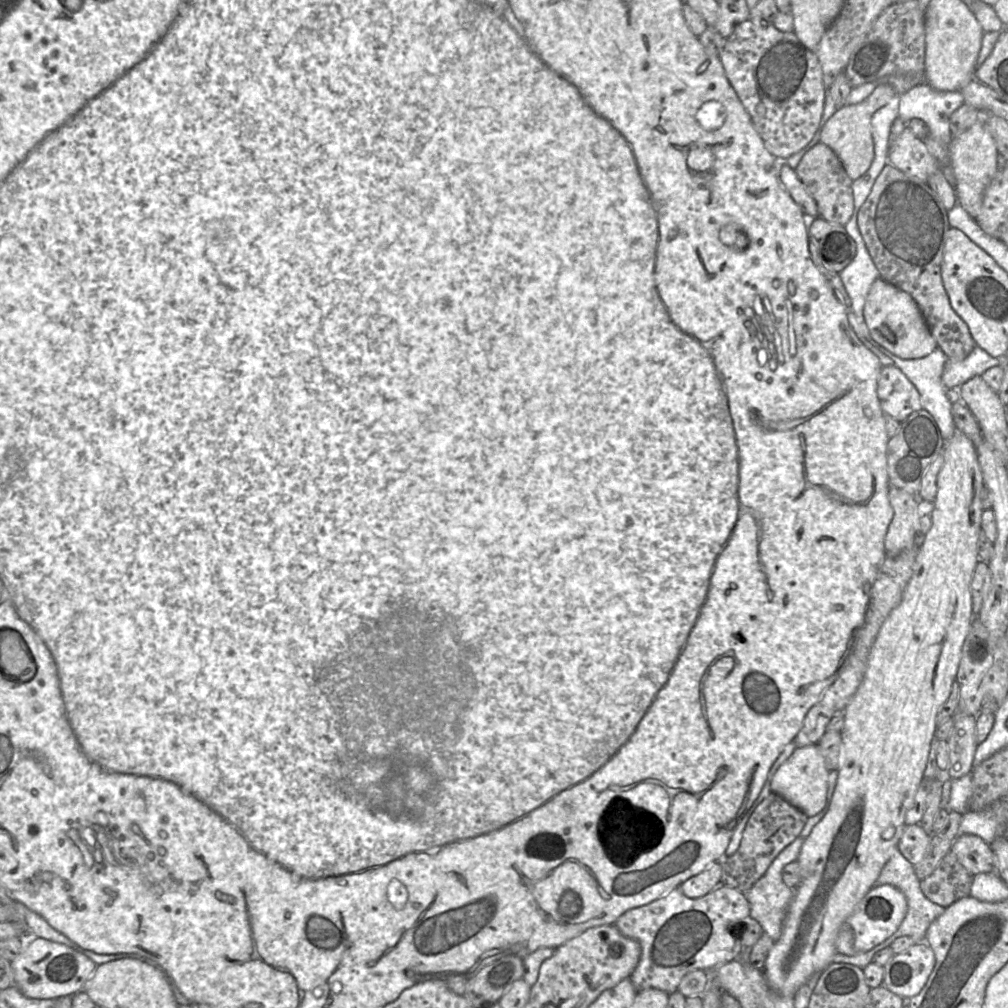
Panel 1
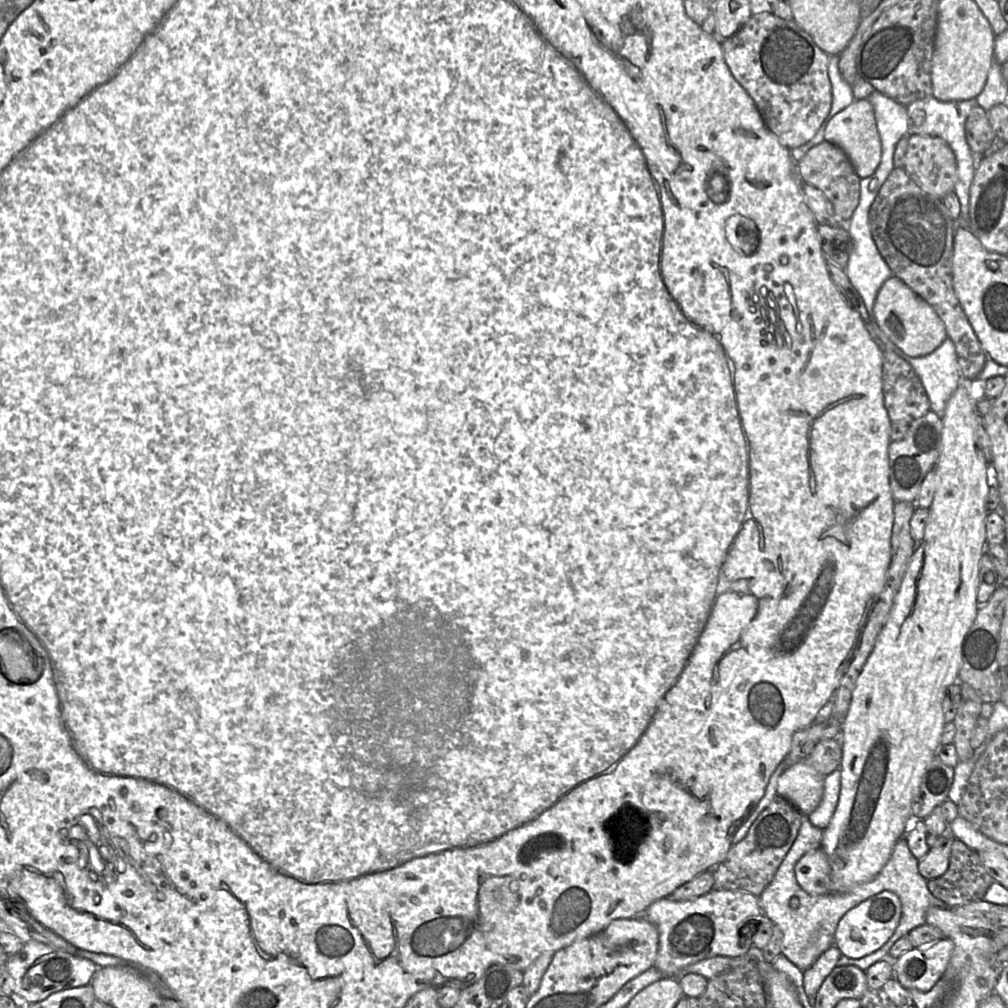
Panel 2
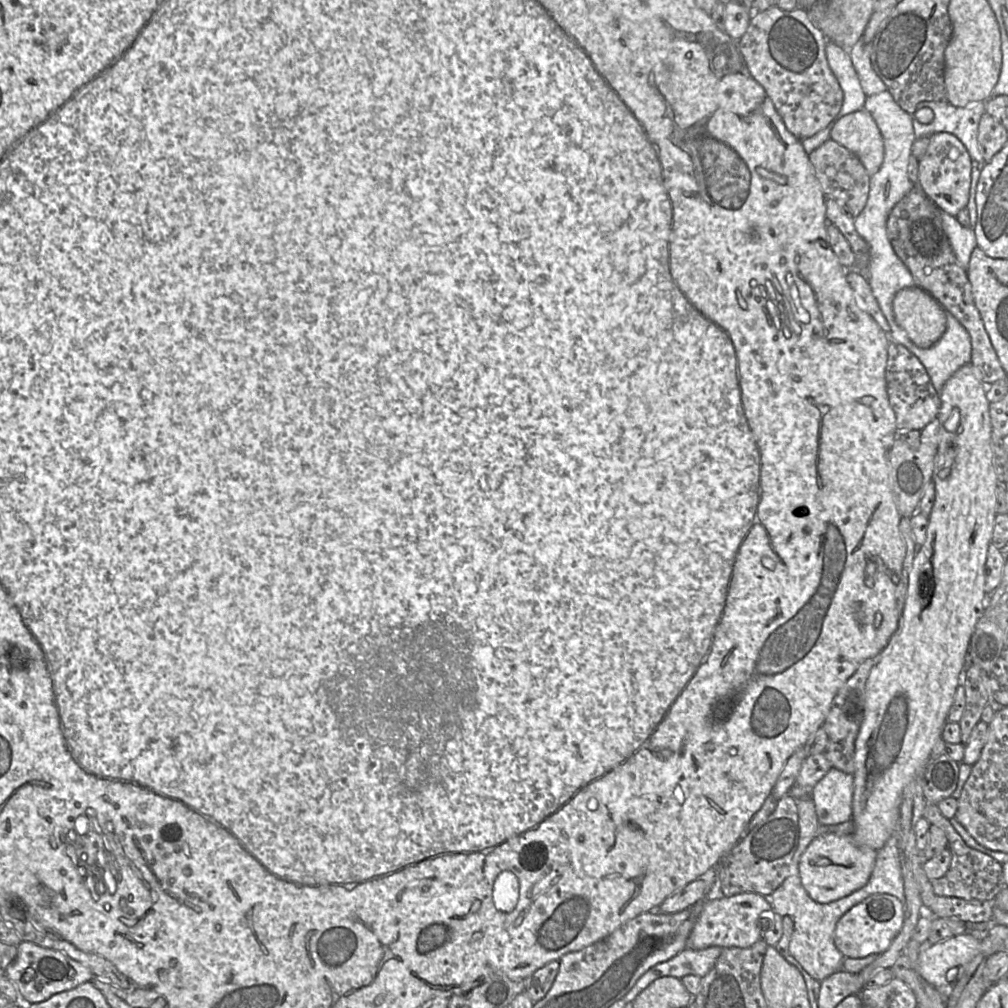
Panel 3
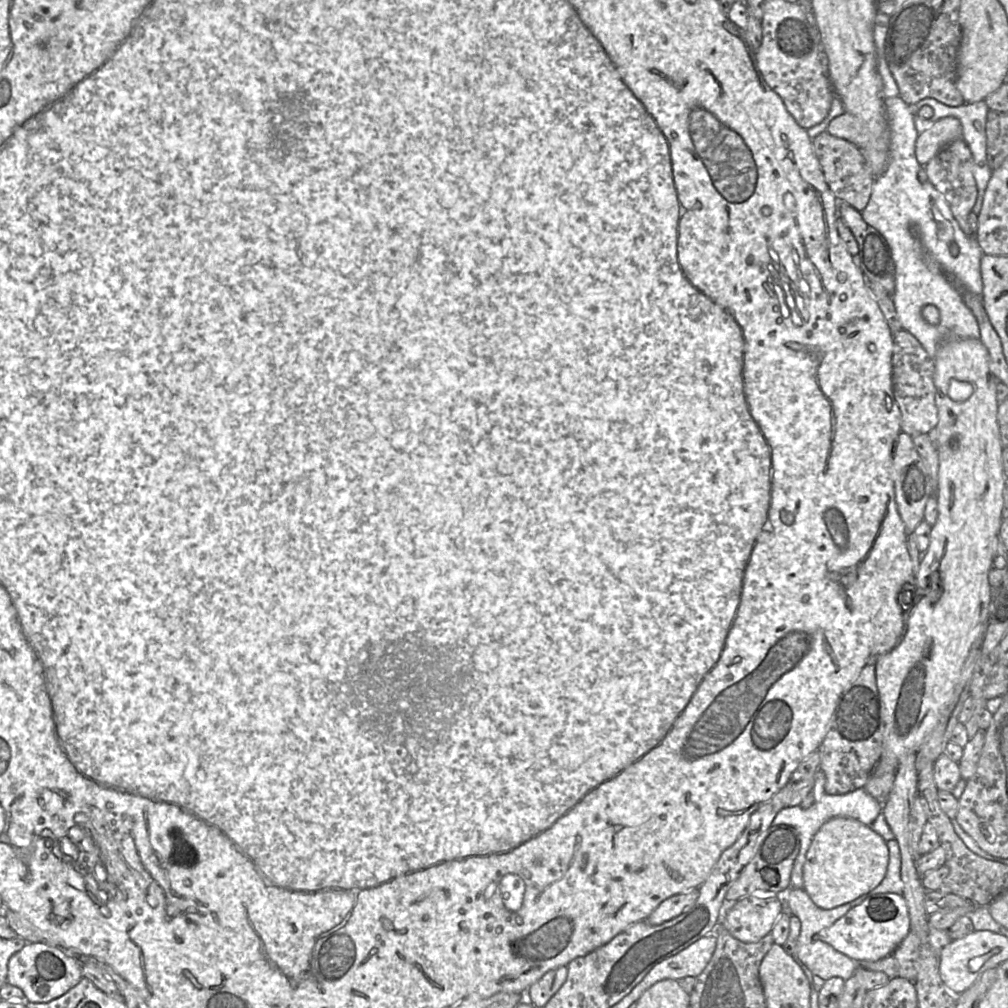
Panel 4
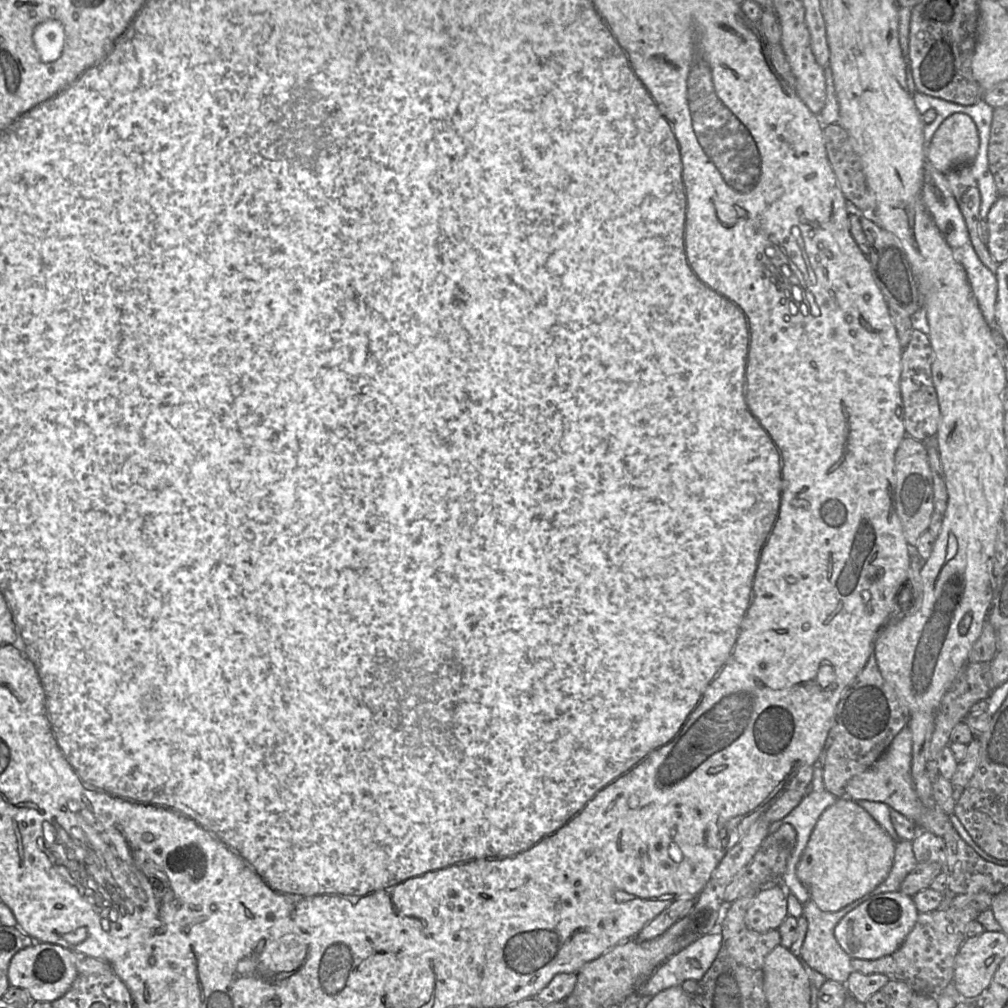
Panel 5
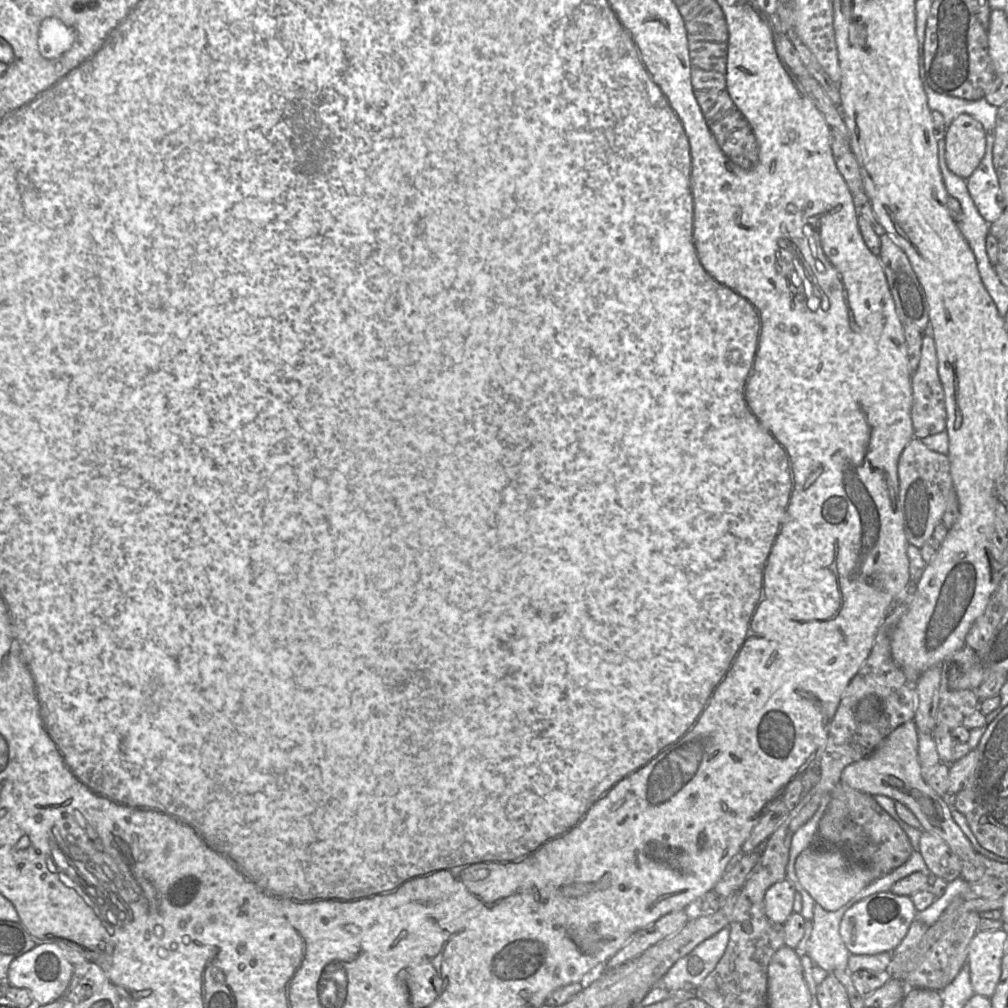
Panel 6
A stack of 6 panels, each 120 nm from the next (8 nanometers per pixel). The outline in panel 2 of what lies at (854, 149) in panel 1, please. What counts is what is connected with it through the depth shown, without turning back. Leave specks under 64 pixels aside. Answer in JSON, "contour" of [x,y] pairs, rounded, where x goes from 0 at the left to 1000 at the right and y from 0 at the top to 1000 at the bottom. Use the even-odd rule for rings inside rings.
{"contour":[[[861,98],[847,99],[842,105],[828,113],[820,122],[817,139],[837,150],[853,178],[864,175],[873,163],[874,142],[868,111]]]}

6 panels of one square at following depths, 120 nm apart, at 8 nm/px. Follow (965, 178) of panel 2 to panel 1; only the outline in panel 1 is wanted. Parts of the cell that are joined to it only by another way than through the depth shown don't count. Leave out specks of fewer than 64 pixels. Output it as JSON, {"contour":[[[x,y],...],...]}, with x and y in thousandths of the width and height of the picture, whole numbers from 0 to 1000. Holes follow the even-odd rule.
{"contour":[[[919,80],[892,94],[892,116],[898,122],[898,127],[901,127],[899,122],[905,117],[912,117],[919,122],[921,133],[916,140],[922,151],[931,159],[938,179],[945,187],[947,177],[941,155],[941,145],[945,138],[942,115],[955,103],[957,103],[956,97],[952,90],[931,90]]]}

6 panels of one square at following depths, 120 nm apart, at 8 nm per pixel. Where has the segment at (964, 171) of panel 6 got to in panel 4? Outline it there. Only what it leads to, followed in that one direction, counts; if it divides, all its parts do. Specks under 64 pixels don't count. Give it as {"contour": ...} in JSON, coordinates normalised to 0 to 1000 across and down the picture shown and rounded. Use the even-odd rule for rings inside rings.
{"contour":[[[944,115],[931,119],[923,128],[911,134],[909,157],[918,165],[938,144],[948,138],[954,138],[953,121]]]}

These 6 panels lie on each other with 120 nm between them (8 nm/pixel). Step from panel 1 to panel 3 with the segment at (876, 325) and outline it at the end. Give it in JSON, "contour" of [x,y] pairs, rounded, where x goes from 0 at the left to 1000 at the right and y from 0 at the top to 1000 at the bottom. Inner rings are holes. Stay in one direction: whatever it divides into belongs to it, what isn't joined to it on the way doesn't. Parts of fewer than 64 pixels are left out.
{"contour":[[[910,284],[892,288],[885,299],[885,308],[889,320],[912,345],[924,344],[938,327],[939,309]]]}

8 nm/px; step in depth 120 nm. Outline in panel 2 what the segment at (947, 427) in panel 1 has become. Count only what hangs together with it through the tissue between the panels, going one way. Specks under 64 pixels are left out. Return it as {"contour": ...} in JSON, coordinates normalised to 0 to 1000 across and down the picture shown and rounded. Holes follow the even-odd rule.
{"contour":[[[940,334],[925,350],[914,354],[893,352],[913,375],[923,399],[923,407],[935,416],[938,401],[956,376],[952,370],[947,342]]]}

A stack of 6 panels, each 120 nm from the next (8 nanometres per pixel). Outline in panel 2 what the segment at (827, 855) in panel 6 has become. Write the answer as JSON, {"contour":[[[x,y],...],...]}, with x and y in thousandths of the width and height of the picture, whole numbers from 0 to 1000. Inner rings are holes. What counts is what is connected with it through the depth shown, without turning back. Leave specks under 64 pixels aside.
{"contour":[[[814,841],[797,848],[789,858],[789,870],[794,880],[805,888],[824,886],[824,860]]]}

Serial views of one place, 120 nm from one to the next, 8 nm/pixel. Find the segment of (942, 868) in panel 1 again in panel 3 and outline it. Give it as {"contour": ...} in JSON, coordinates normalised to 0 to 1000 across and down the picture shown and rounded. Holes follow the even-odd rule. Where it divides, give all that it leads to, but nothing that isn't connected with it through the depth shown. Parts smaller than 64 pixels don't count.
{"contour":[[[919,796],[916,811],[924,817],[934,821],[939,831],[939,840],[943,846],[943,856],[938,867],[931,872],[924,873],[927,886],[930,889],[948,890],[956,893],[985,894],[988,888],[996,881],[994,857],[984,850],[962,841],[947,824],[941,813],[938,812],[930,798]]]}

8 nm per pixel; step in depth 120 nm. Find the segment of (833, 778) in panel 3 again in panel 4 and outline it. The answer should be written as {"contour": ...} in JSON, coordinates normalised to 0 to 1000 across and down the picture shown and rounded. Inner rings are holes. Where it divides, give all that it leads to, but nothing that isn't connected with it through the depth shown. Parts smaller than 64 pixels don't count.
{"contour":[[[811,764],[808,772],[809,778],[806,783],[806,787],[808,788],[808,797],[806,800],[802,803],[797,803],[794,799],[778,801],[771,807],[766,814],[766,818],[780,817],[786,819],[792,825],[794,841],[788,854],[784,871],[784,880],[788,882],[798,881],[796,862],[799,855],[799,849],[807,829],[818,815],[828,811],[839,811],[847,812],[862,819],[868,814],[875,805],[876,797],[866,792],[857,781],[851,782],[839,788],[824,789],[818,785],[818,768],[816,765]]]}

